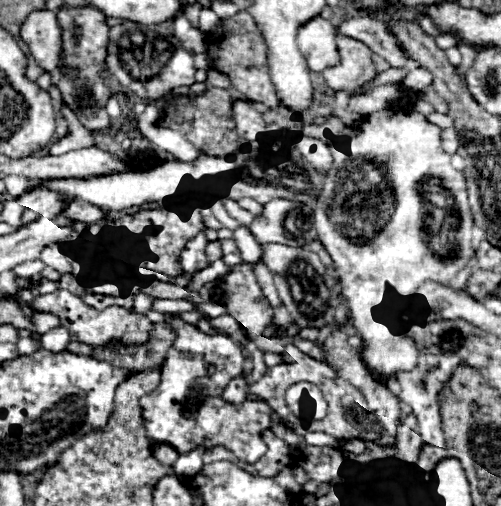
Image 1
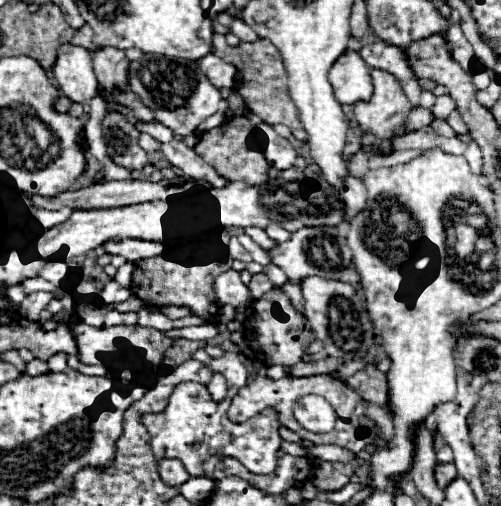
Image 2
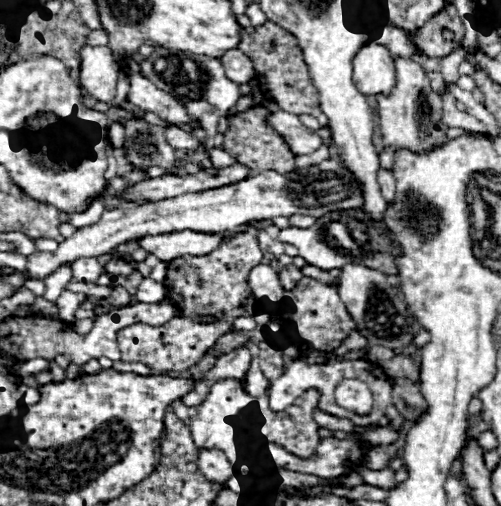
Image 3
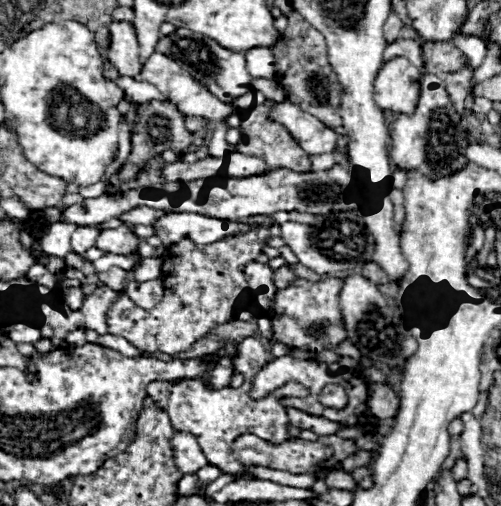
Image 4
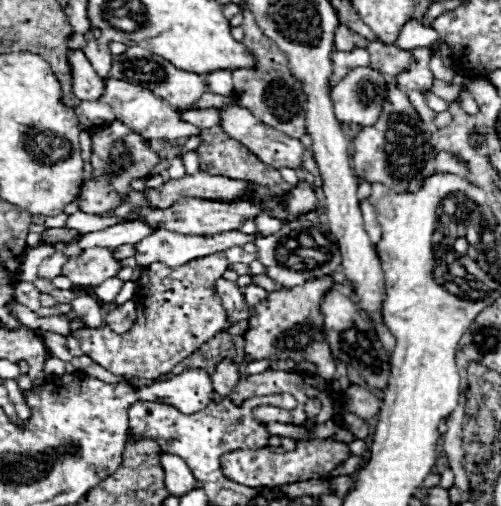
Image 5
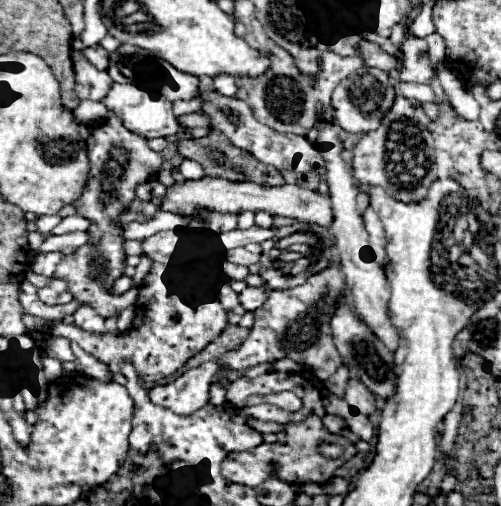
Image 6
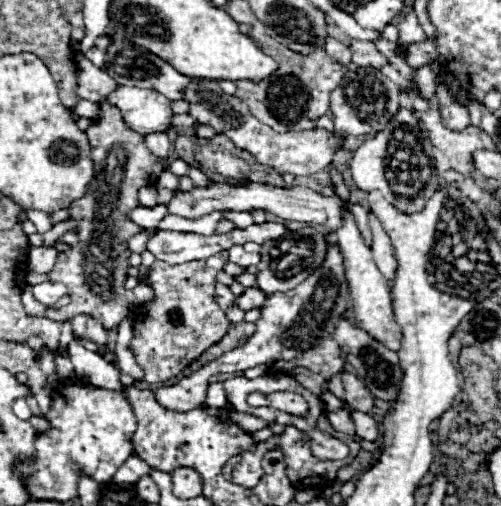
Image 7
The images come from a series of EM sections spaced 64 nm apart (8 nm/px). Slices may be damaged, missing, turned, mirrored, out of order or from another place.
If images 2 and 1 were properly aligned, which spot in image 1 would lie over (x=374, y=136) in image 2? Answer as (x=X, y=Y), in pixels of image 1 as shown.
(x=345, y=108)

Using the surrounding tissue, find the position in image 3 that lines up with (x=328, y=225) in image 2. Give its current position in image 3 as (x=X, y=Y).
(x=357, y=210)

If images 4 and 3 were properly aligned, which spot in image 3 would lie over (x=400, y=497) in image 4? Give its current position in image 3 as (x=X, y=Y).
(x=433, y=483)

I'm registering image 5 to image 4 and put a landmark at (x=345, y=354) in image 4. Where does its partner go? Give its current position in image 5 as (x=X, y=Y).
(x=323, y=363)

